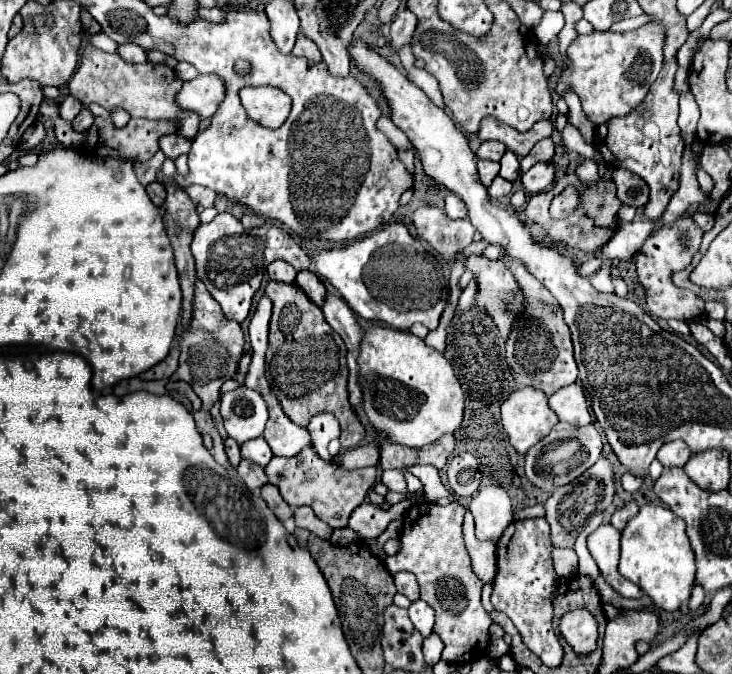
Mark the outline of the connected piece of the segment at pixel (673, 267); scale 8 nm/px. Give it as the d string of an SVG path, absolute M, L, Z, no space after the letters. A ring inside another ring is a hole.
M683 214L679 216L675 224L655 230L653 236L647 238L643 248L637 252L637 276L639 276L639 282L649 292L647 308L651 316L663 318L663 320L675 318L681 322L691 322L693 318L703 316L703 306L705 306L703 300L699 300L691 290L677 288L671 280L673 272L679 272L685 266L689 266L693 254L697 252L701 244L701 236L703 236L703 230L695 224L695 220L691 220L691 214ZM681 238L687 238L687 244L681 244Z

